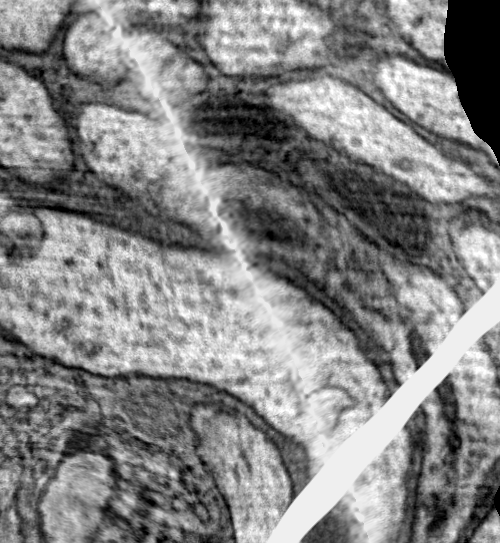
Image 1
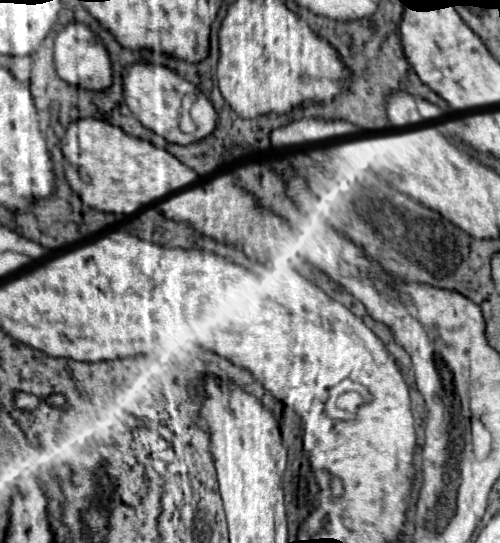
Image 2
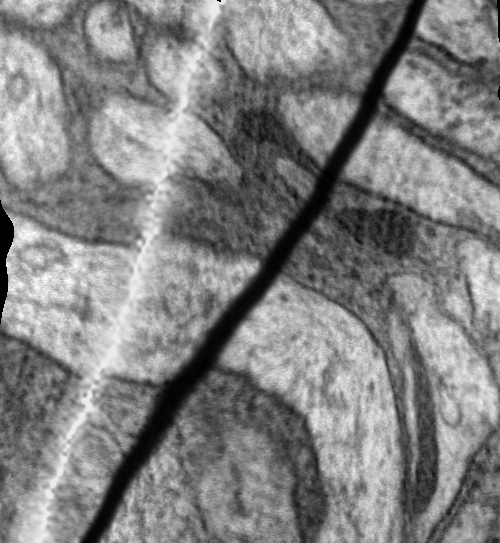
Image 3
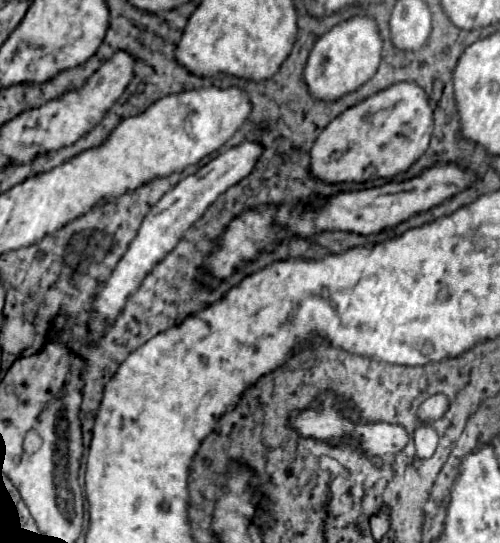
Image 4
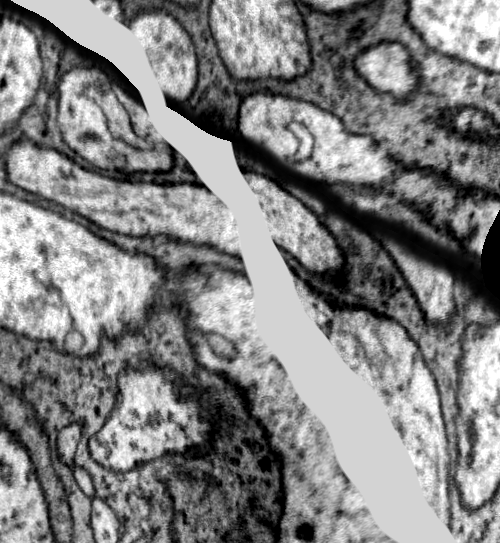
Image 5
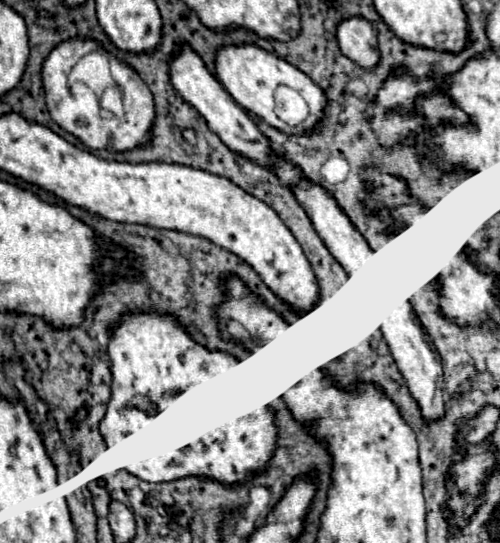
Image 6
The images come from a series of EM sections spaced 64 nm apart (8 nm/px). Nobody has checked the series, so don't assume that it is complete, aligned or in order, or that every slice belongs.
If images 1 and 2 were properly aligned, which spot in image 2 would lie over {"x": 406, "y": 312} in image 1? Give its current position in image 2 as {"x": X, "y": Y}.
{"x": 428, "y": 322}

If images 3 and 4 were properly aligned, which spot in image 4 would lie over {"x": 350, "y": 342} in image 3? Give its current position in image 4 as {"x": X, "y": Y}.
{"x": 145, "y": 377}

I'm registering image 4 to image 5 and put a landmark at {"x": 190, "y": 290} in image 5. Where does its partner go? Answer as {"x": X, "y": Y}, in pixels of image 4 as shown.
{"x": 292, "y": 292}

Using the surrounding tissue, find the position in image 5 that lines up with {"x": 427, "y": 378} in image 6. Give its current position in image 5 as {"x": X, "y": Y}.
{"x": 442, "y": 310}

